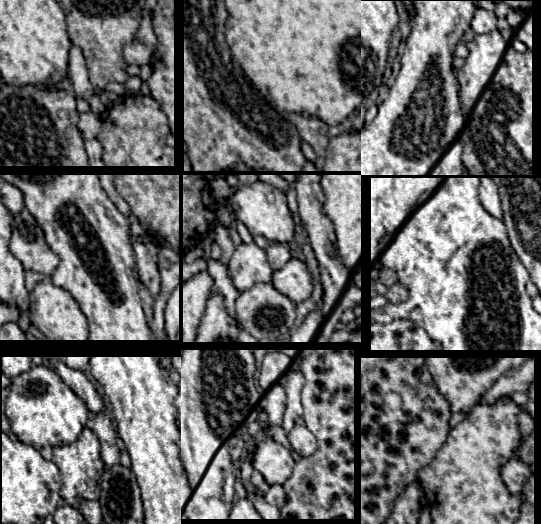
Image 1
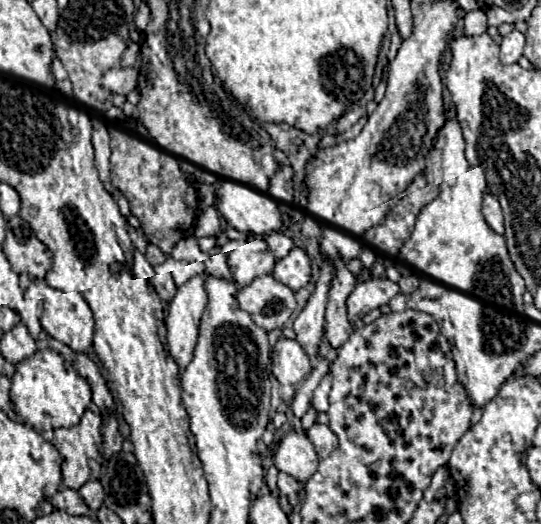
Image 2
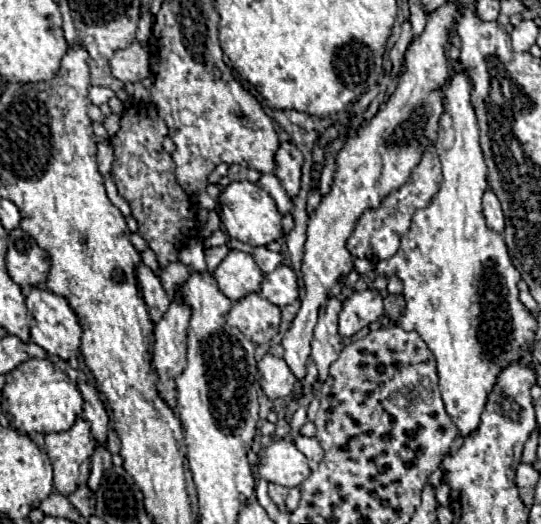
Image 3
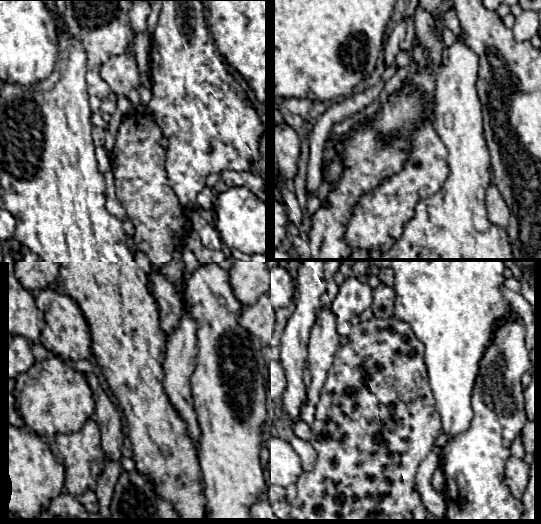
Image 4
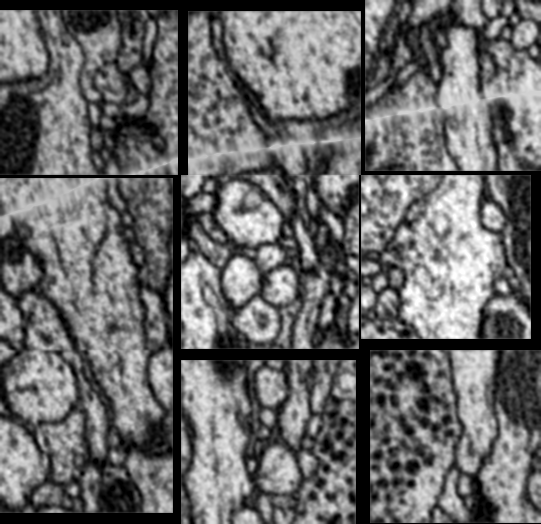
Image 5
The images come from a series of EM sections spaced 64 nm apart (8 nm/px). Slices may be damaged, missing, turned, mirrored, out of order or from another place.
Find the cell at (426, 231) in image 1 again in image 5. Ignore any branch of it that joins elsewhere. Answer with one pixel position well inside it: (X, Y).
(451, 263)

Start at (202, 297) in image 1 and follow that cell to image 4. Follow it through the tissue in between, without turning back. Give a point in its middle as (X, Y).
(180, 362)

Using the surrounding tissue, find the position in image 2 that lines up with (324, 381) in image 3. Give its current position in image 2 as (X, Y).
(336, 367)

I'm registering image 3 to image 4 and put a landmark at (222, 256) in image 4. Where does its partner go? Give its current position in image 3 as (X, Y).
(225, 250)

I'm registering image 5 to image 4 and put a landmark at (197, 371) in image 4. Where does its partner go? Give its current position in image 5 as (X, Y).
(185, 380)

